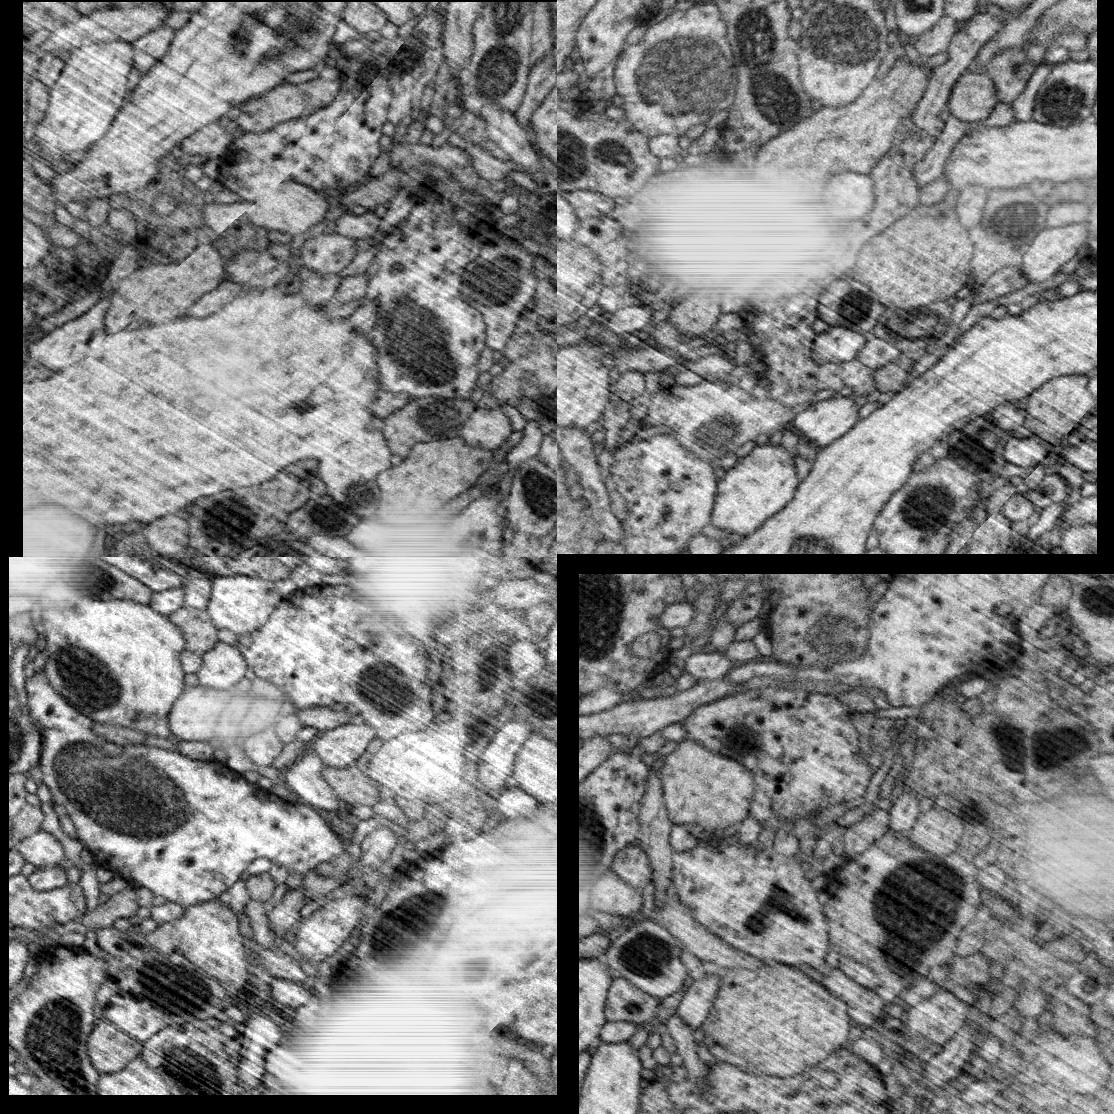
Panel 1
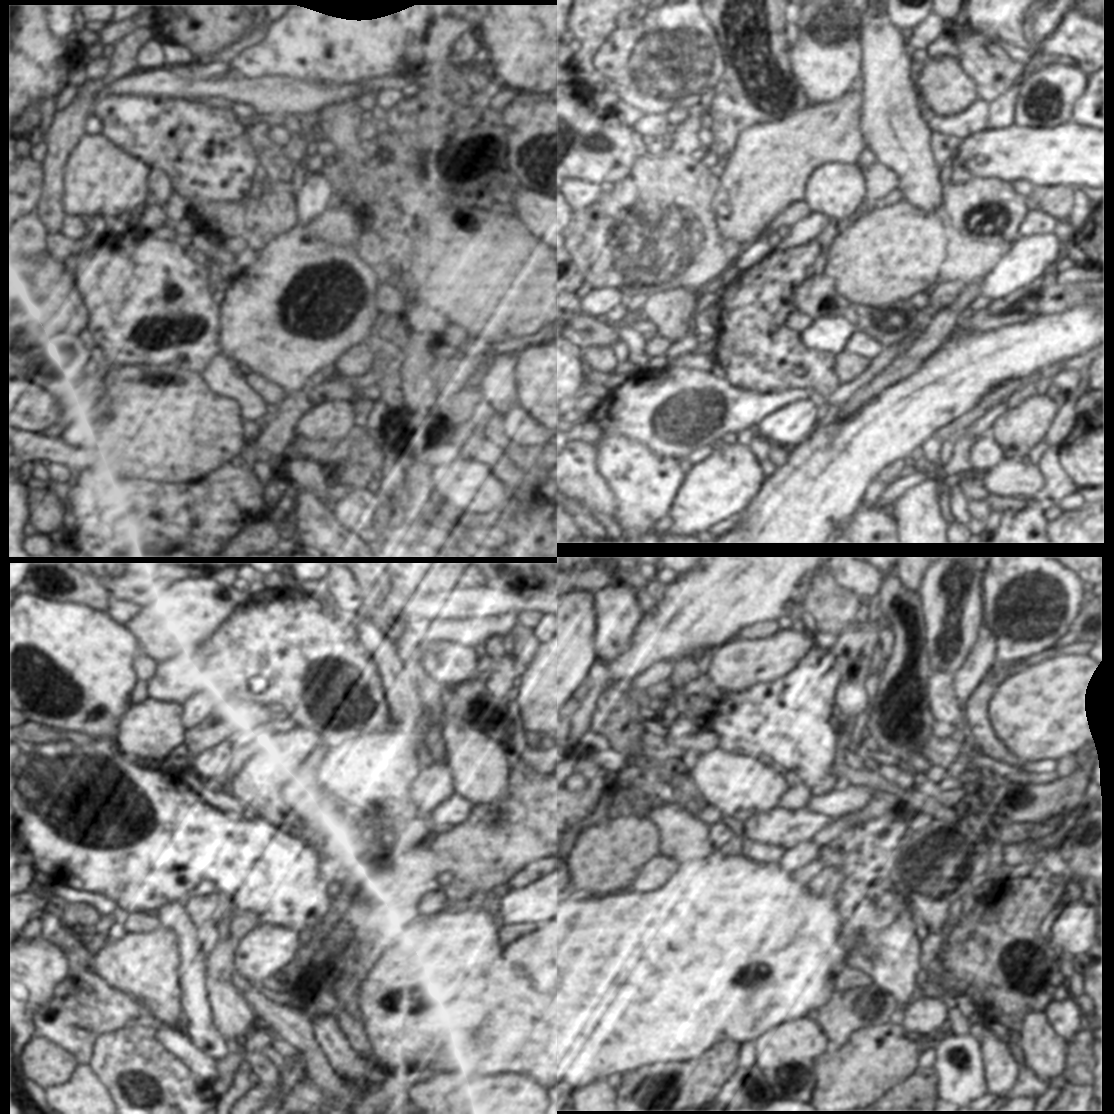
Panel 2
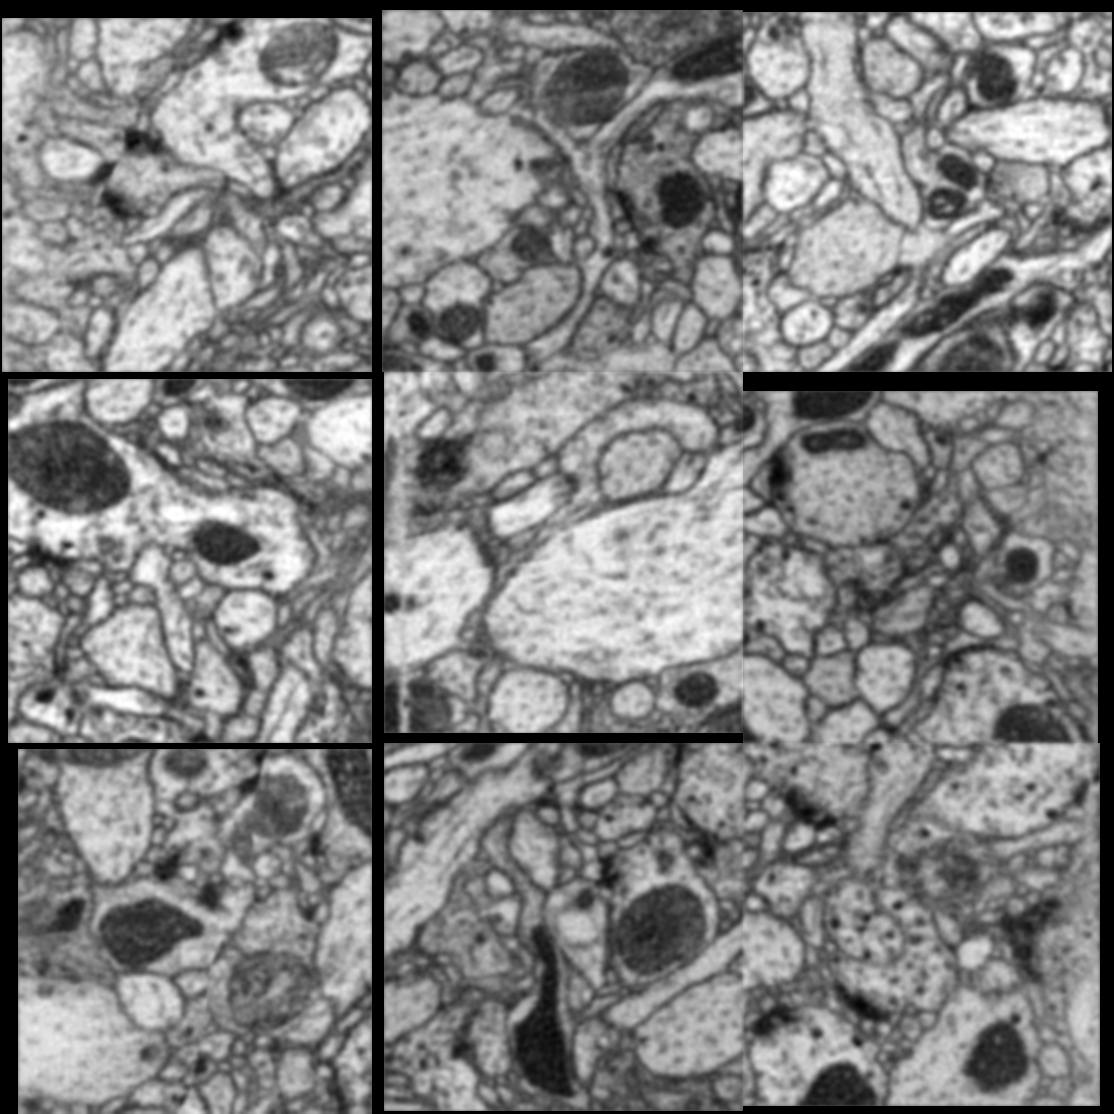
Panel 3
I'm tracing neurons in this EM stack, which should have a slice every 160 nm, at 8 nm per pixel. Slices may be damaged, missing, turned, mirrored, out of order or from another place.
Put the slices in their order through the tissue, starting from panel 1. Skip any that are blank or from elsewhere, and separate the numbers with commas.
1, 2, 3

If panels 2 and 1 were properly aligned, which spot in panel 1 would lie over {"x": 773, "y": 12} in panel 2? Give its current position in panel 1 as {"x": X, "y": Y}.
{"x": 785, "y": 22}

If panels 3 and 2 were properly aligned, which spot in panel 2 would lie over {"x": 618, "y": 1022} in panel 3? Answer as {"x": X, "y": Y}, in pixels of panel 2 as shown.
{"x": 980, "y": 693}

